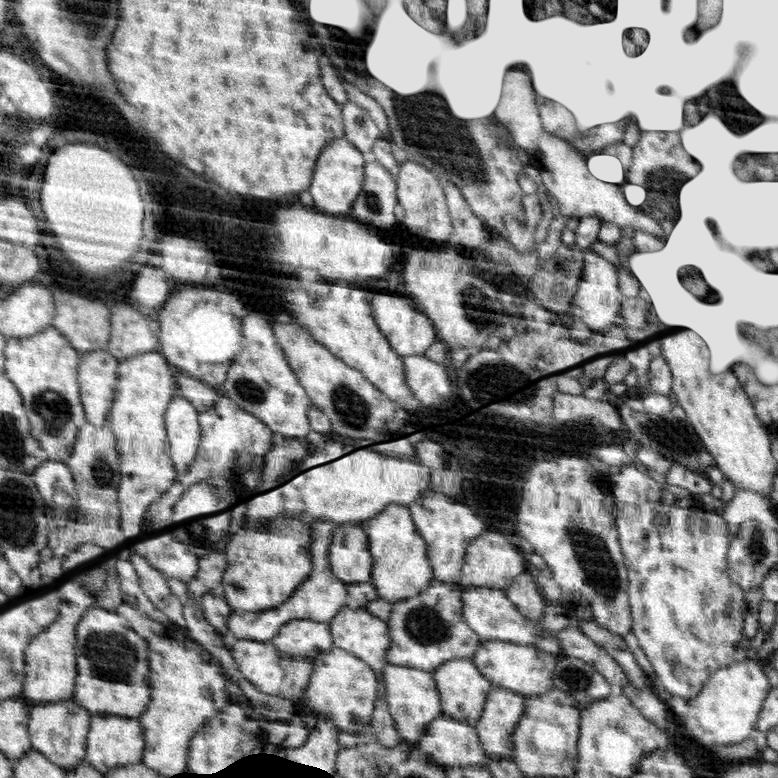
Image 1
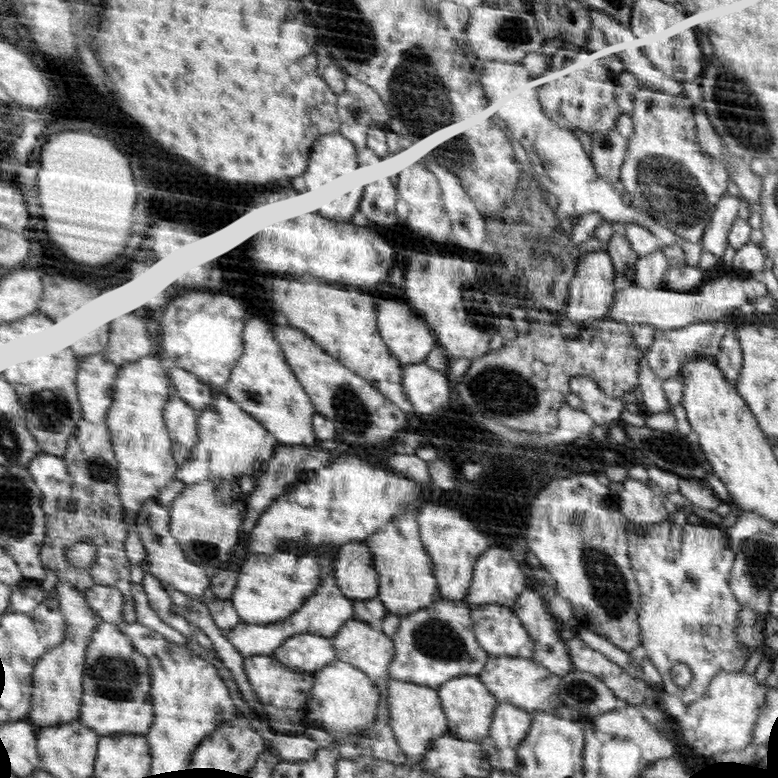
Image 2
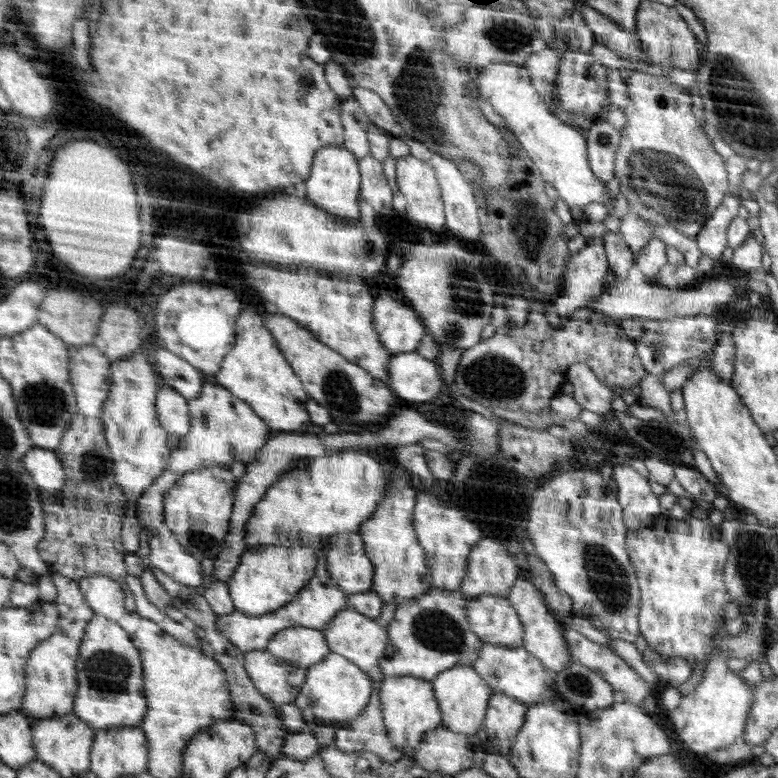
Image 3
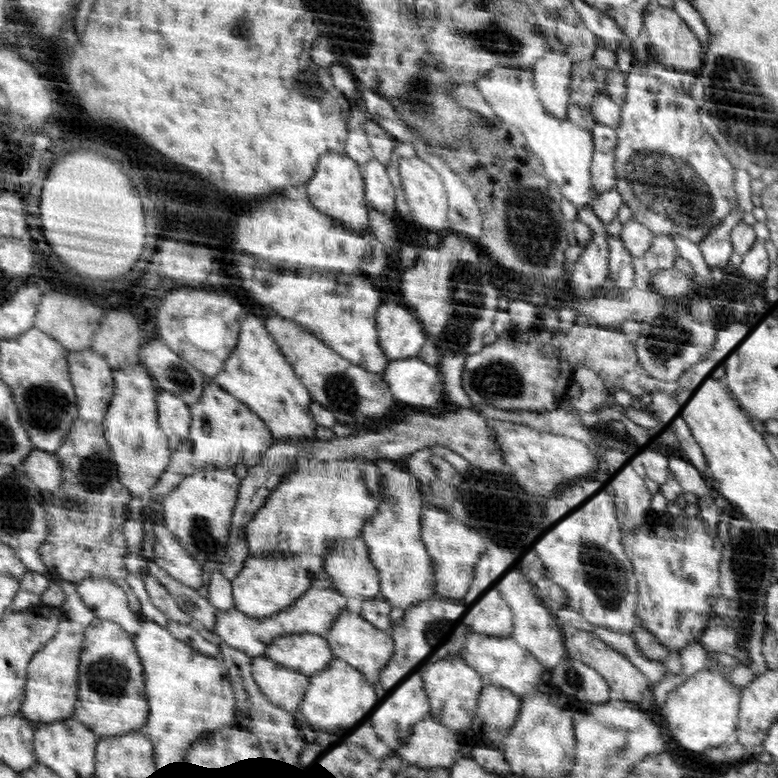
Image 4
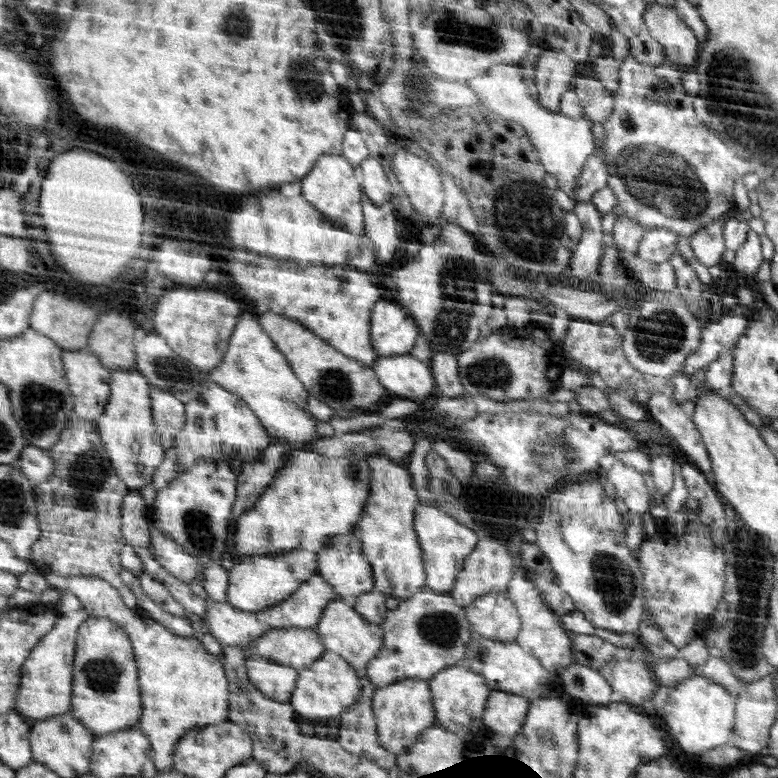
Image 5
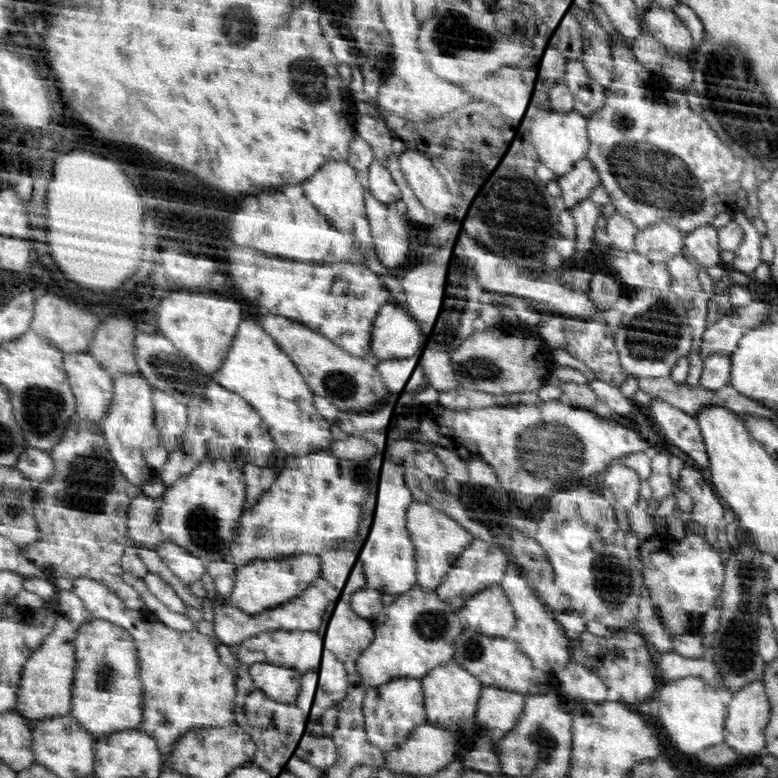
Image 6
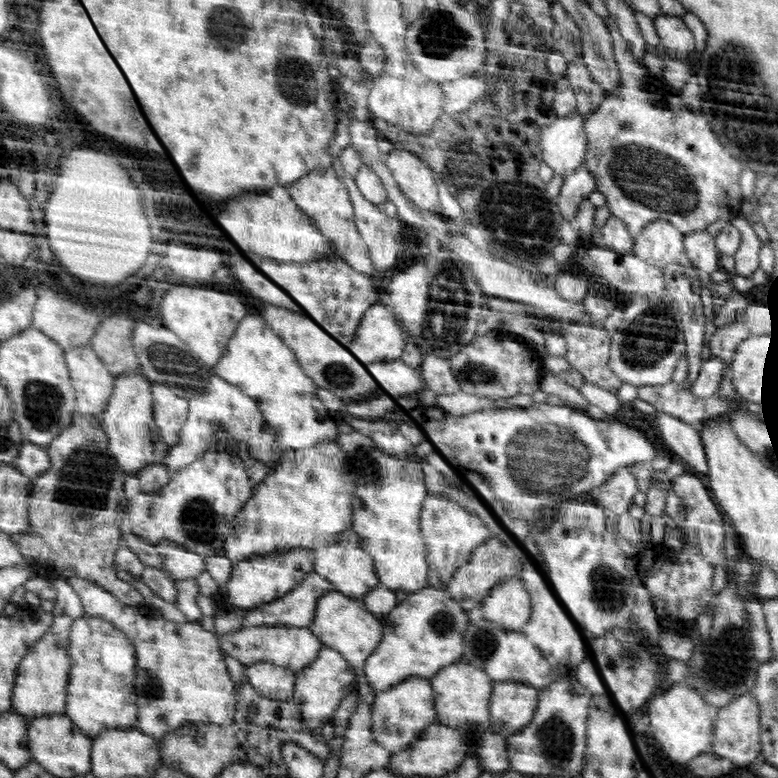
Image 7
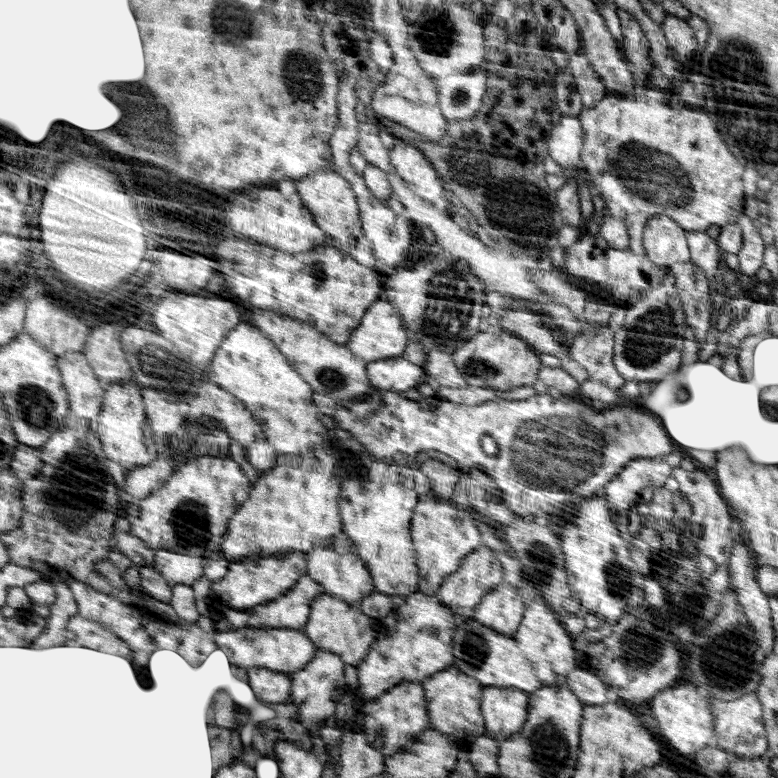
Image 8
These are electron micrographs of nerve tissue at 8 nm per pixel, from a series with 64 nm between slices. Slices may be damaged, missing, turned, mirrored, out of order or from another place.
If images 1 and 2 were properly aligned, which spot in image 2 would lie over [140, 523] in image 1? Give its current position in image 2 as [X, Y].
[138, 516]

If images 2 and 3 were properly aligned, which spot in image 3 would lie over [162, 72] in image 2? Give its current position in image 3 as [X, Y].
[165, 79]

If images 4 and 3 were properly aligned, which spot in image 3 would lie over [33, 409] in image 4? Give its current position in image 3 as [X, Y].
[31, 407]

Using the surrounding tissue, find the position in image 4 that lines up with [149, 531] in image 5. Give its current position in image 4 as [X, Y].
[153, 535]

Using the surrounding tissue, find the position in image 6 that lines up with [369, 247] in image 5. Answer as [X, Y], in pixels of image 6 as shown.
[375, 249]

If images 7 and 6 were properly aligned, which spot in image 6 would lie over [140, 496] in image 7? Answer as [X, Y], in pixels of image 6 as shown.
[141, 501]

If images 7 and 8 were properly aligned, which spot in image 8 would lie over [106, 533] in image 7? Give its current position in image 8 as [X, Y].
[102, 536]

